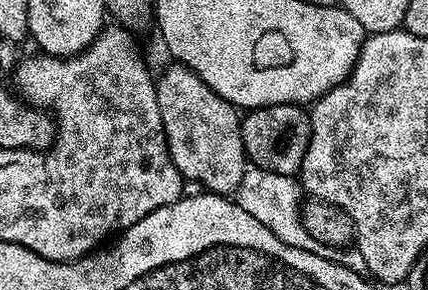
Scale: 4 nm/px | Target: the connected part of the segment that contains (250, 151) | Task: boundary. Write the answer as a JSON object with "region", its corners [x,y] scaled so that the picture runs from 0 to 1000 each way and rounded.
{"region":[[[692,355],[598,369],[563,400],[568,514],[577,552],[607,583],[657,603],[694,607],[724,497],[724,400],[713,366]]]}

